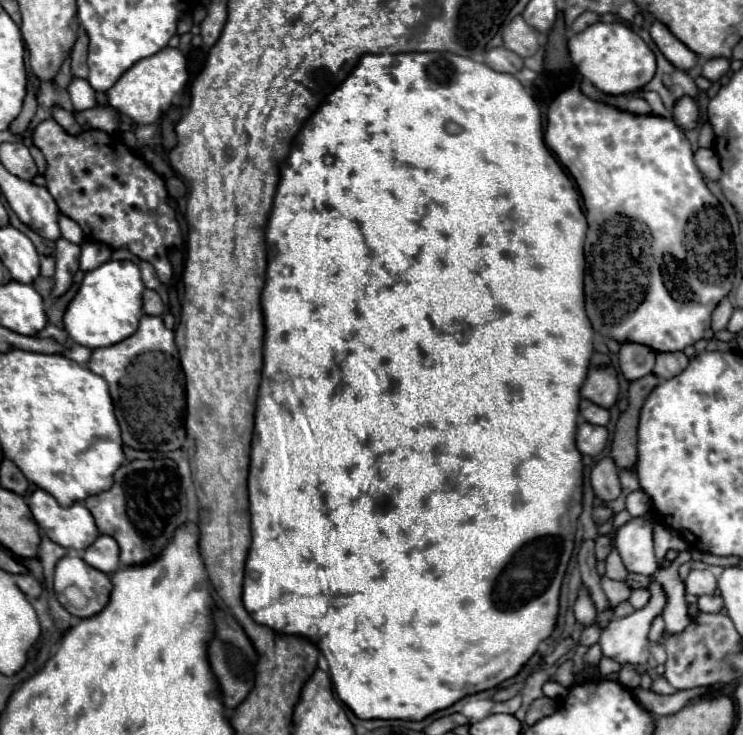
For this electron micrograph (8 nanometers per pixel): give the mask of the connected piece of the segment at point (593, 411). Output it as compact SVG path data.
M581 400L581 406L579 406L579 412L581 412L581 418L589 424L597 424L597 426L605 426L609 422L609 412L589 400Z

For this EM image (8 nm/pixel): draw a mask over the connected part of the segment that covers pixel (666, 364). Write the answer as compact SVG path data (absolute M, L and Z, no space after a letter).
M683 352L657 354L657 362L655 362L655 368L653 368L653 374L659 376L661 380L669 380L669 378L681 374L681 370L685 370L687 364L689 364L689 358Z

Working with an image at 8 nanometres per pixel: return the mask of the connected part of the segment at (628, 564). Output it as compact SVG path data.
M643 516L643 518L633 518L631 522L619 528L615 546L621 554L621 560L627 572L653 574L653 570L657 570L657 560L653 554L651 524L653 524L653 518Z

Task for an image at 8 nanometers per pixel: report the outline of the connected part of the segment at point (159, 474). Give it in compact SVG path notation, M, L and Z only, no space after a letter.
M163 458L163 460L133 460L129 464L123 464L115 472L113 486L109 490L101 492L101 494L93 494L93 496L85 498L83 504L93 514L97 530L101 534L107 534L107 536L117 540L117 544L121 548L121 556L119 556L121 566L133 566L133 564L143 564L143 562L153 560L163 550L163 546L167 544L167 540L171 538L175 528L181 526L187 520L185 486L181 484L177 464L169 458Z

